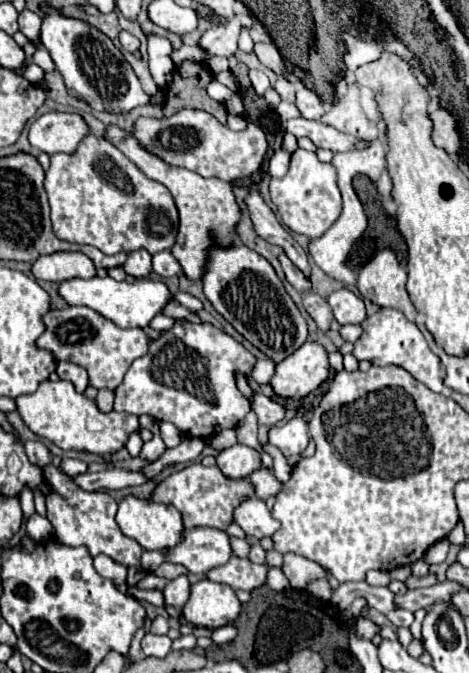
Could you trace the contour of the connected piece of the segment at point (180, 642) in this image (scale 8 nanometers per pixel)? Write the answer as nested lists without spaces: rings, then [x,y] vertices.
[[[191,634],[187,636],[180,636],[172,643],[172,650],[193,650],[197,645],[197,638]]]

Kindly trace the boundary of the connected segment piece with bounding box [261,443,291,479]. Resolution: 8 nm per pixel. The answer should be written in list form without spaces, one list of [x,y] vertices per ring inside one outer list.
[[[265,443],[265,445],[261,445],[261,447],[263,447],[263,451],[269,453],[269,455],[273,457],[273,461],[275,461],[275,465],[273,465],[273,473],[275,473],[275,477],[277,477],[277,479],[289,479],[291,467],[289,467],[289,463],[285,461],[283,453],[281,453],[277,447],[273,447],[271,443]]]

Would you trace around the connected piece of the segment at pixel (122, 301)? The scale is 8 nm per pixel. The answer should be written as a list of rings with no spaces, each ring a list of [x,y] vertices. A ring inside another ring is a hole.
[[[93,277],[93,279],[69,279],[59,285],[59,293],[69,305],[87,305],[89,309],[111,319],[119,327],[147,327],[149,321],[163,313],[167,303],[175,297],[163,281],[137,279],[133,283],[115,281],[113,277]]]

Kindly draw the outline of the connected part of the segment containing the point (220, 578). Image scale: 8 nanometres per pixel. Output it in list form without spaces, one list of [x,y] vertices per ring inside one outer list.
[[[233,555],[225,565],[215,567],[207,573],[207,579],[225,583],[229,587],[243,589],[243,591],[253,591],[257,587],[263,587],[267,583],[267,571],[269,565],[255,565],[249,559],[241,559]]]

